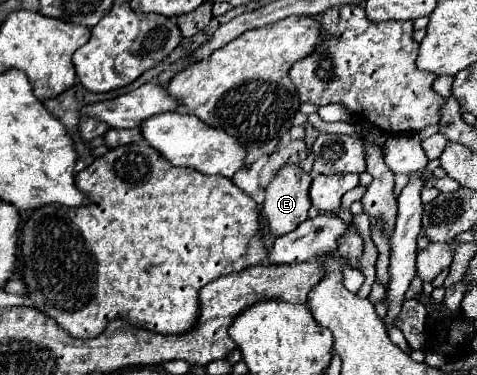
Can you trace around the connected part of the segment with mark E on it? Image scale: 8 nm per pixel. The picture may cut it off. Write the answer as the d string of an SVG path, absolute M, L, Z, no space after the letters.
M283 166L265 190L263 216L273 236L281 236L307 220L311 176L299 166Z

